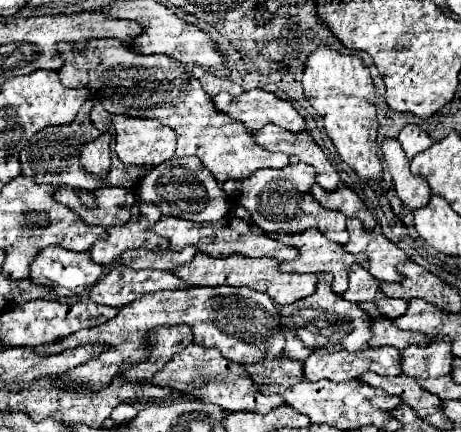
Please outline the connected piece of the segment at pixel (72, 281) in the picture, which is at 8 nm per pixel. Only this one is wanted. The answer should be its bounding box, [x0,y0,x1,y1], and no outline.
[30,246,102,296]

